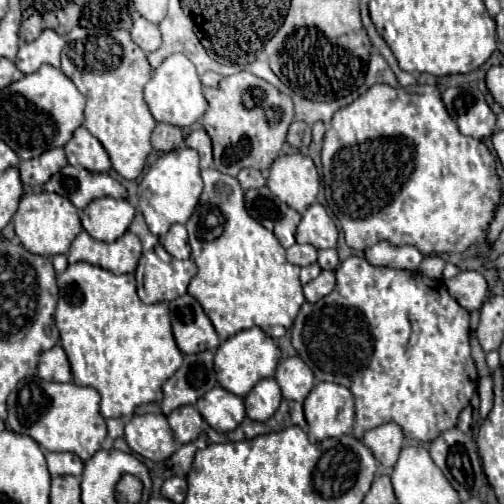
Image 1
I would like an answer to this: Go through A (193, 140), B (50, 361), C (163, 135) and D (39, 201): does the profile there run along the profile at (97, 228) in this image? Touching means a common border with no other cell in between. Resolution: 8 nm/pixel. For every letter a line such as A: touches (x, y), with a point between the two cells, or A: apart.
A: apart
B: apart
C: apart
D: touches (80, 220)

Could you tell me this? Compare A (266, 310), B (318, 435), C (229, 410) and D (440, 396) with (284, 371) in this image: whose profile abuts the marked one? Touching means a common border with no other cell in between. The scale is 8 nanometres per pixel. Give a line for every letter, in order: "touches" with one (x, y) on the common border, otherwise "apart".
A: apart
B: touches (309, 392)
C: apart
D: touches (307, 366)

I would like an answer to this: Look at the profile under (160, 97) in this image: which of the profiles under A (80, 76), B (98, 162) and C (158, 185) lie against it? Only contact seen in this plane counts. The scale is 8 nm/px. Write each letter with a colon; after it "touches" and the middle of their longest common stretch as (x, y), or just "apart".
A: touches (146, 103)
B: apart
C: apart

